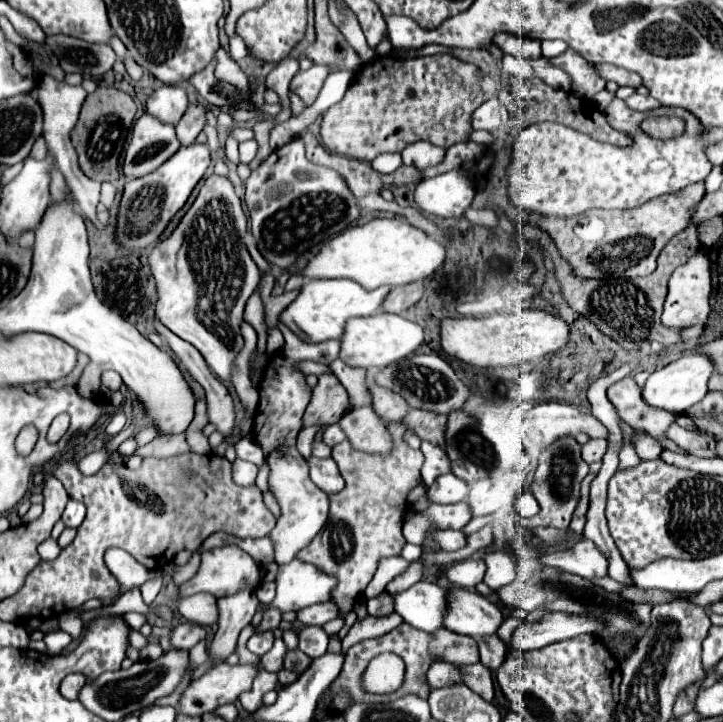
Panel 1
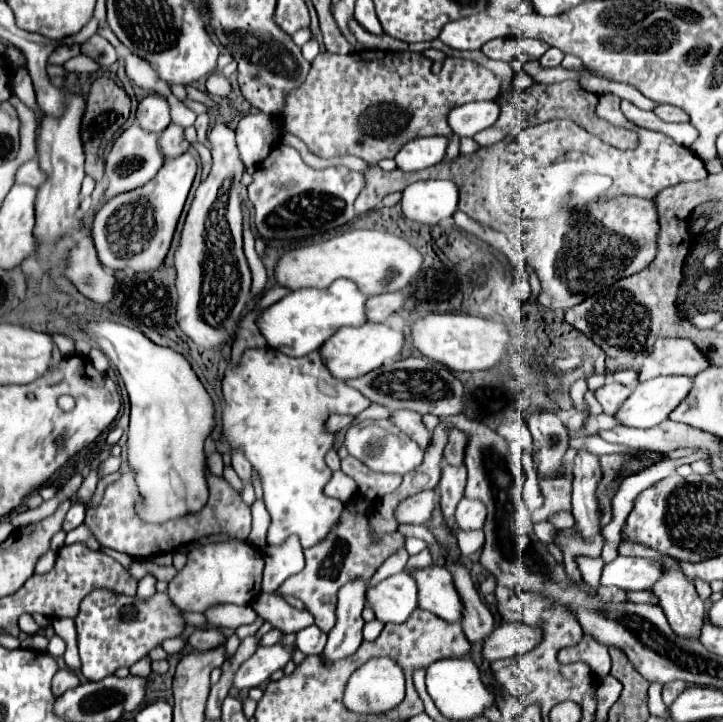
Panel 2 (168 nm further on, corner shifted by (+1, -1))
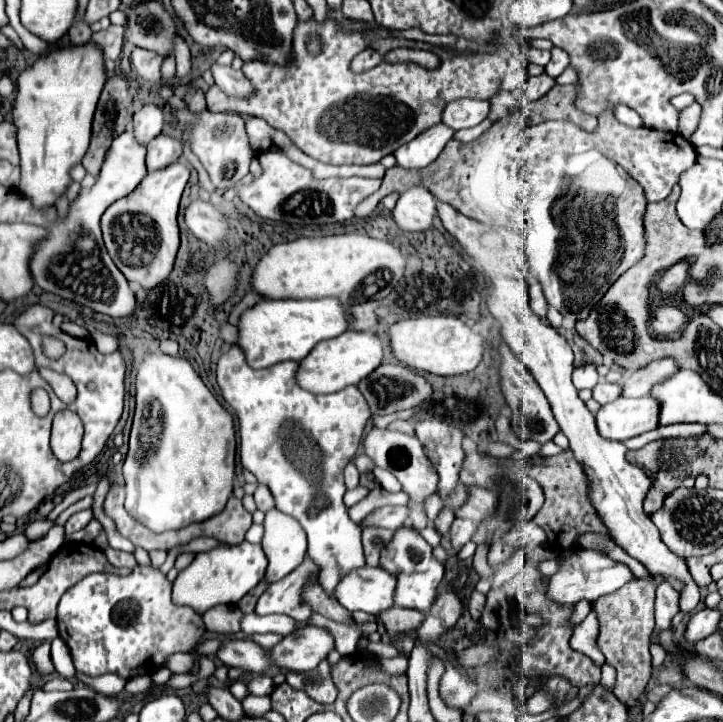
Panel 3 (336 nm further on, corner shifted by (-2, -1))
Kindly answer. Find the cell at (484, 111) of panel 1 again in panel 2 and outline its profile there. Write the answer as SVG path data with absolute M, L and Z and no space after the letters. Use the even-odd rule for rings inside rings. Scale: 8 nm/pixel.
M470 102L454 108L448 114L448 124L454 134L474 136L484 128L490 128L500 116L498 102Z

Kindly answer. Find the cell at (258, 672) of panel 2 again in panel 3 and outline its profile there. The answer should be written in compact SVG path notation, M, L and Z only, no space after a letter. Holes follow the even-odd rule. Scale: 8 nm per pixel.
M303 626L271 648L271 660L277 668L307 672L317 668L333 648L335 638L327 628Z

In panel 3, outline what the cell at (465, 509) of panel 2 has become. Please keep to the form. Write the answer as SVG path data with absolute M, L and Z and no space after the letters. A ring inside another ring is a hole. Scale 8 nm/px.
M455 518L453 524L451 524L451 530L449 530L449 544L451 544L451 548L459 550L465 542L471 540L473 532L475 532L475 524L471 520Z

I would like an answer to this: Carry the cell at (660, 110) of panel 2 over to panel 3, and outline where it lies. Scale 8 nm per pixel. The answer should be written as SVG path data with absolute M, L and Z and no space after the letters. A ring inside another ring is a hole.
M691 104L689 108L681 110L681 118L679 118L679 134L681 134L683 138L689 138L689 136L697 130L699 118L701 118L701 106L699 106L699 104Z

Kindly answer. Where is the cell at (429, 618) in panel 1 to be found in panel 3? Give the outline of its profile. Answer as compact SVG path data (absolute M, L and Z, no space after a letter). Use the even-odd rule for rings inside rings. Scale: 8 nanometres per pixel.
M355 568L345 574L335 586L335 598L347 610L363 610L379 616L381 610L395 606L393 602L395 576L387 574L383 568Z

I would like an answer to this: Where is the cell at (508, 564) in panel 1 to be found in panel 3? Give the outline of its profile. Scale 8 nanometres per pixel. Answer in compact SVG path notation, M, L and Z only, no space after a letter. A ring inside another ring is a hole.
M473 590L471 598L469 598L469 612L471 612L471 618L473 618L473 620L479 620L479 618L481 618L483 606L485 606L485 594Z

